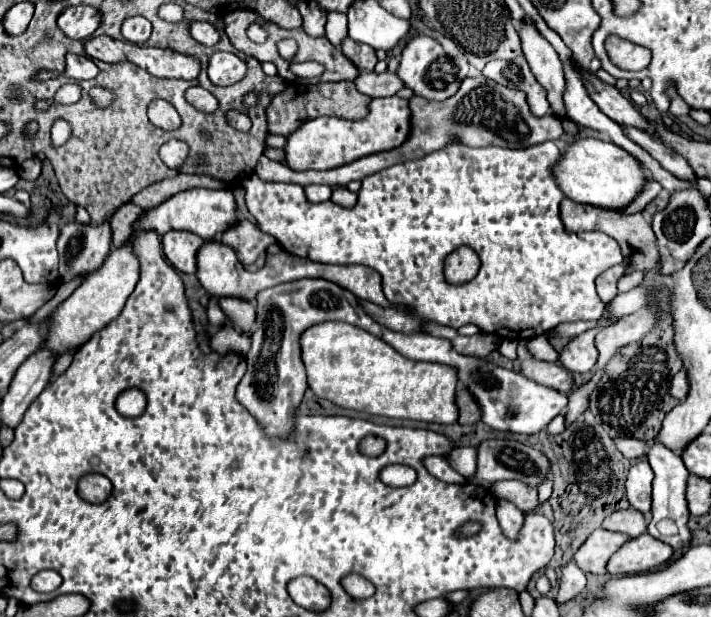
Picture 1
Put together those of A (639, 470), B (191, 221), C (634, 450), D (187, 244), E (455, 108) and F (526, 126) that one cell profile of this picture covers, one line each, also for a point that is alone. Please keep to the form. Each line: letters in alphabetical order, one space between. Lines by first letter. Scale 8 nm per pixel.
A
B
C
D
E F

